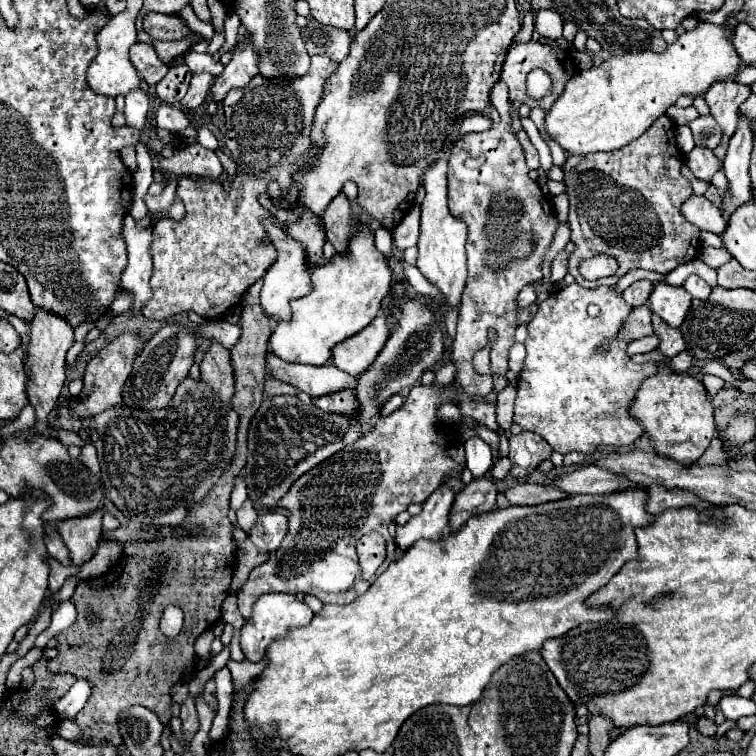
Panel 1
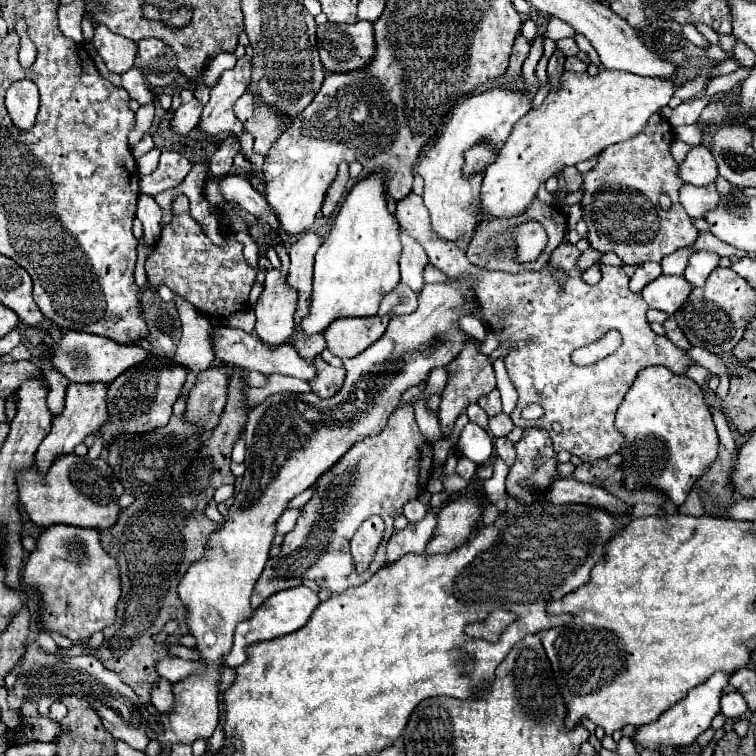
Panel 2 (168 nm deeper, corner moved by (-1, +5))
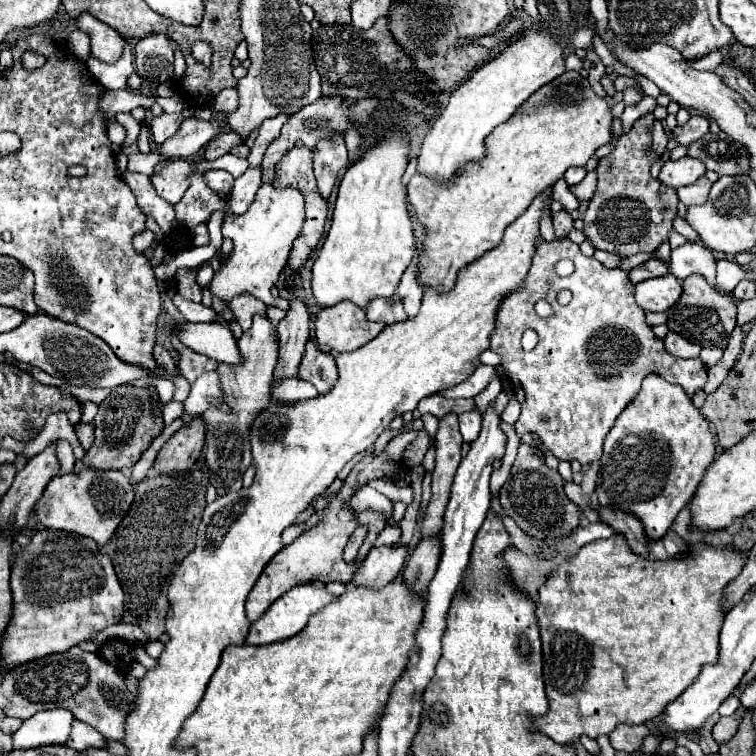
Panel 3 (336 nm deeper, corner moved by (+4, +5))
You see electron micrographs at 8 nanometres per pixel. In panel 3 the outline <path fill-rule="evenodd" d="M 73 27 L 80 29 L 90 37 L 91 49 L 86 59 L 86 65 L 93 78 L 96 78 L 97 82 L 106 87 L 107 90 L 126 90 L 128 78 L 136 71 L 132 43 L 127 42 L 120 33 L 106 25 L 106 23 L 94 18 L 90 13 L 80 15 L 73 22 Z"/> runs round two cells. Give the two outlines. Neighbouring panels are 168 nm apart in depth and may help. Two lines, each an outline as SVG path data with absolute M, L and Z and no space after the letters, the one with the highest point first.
M83 13L73 22L73 27L80 29L90 37L90 53L104 63L116 63L124 52L126 39L112 27L102 21Z
M130 42L125 44L124 52L116 63L104 63L90 53L86 59L86 65L93 78L96 78L97 82L107 90L126 90L128 78L136 71L133 45Z

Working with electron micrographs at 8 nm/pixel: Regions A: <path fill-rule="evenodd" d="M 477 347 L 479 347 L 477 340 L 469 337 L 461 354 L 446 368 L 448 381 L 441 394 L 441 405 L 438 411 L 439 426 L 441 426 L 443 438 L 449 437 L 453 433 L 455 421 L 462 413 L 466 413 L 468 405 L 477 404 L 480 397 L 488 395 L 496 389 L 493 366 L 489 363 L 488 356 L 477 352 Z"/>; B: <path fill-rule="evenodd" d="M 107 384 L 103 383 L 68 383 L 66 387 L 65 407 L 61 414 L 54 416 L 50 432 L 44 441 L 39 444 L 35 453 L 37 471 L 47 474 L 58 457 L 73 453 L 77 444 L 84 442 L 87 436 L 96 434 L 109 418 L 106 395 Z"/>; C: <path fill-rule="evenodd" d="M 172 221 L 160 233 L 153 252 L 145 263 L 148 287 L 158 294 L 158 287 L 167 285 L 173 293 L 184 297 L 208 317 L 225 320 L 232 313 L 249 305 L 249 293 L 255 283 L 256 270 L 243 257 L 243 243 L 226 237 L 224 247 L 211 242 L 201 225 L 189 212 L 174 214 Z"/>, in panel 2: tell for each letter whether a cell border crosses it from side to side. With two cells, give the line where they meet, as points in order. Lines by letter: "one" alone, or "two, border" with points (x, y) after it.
A: one
B: one
C: one

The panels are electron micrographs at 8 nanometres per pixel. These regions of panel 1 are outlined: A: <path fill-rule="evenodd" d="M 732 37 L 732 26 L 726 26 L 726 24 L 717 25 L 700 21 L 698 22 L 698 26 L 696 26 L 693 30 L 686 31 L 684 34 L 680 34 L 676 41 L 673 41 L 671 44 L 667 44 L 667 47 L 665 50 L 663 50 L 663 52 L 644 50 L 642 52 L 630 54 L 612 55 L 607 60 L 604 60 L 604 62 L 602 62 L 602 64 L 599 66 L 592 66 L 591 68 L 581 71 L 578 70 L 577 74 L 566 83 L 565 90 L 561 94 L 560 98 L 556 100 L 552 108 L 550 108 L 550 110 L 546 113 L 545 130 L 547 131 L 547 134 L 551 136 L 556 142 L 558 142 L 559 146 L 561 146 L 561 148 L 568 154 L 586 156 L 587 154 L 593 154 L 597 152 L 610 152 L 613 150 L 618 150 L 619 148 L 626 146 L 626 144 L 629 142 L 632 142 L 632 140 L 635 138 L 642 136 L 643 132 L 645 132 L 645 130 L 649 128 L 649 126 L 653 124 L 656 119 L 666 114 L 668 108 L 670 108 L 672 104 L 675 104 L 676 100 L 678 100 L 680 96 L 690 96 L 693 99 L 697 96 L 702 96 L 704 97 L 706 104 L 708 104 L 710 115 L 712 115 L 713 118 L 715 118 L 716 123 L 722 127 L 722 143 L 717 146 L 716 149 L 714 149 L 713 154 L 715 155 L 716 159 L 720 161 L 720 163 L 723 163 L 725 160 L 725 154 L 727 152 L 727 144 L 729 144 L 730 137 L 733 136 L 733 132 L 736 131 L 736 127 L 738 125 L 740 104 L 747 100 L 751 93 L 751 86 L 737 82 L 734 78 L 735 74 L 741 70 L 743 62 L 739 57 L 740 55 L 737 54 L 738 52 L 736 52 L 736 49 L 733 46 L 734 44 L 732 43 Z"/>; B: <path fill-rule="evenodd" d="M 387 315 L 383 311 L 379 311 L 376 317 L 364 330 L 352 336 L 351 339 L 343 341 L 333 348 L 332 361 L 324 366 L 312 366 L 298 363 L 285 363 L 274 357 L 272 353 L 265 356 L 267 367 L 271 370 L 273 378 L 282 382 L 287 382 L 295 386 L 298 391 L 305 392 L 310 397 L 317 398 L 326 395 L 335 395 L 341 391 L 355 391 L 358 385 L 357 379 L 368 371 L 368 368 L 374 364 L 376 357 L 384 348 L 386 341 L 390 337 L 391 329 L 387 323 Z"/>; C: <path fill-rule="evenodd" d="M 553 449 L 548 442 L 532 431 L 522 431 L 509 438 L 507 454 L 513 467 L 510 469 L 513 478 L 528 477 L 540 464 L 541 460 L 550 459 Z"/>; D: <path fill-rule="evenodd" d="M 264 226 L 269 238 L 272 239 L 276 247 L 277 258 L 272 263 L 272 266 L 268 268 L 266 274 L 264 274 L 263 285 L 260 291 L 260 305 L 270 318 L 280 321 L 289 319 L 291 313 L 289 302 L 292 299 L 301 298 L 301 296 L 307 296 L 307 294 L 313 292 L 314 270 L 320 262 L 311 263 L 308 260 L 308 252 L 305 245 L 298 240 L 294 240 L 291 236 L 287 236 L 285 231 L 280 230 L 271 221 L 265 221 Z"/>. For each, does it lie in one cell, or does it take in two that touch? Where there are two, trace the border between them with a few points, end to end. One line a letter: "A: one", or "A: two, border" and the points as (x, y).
A: two, border (733, 78), (716, 81), (705, 92), (704, 96)
B: two, border (331, 363), (344, 370), (357, 378)
C: one
D: one

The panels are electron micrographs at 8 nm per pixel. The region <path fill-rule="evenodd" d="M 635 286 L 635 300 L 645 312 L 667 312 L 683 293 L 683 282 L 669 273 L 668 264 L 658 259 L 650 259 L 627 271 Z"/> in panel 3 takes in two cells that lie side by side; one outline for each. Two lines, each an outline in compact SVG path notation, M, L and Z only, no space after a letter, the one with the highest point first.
M650 259L649 261L646 261L627 271L630 281L634 284L634 286L640 284L641 281L647 281L648 279L652 279L654 277L667 275L668 272L668 264L664 261L659 261L658 259Z
M672 273L635 285L635 300L645 312L667 312L683 293L683 282Z

